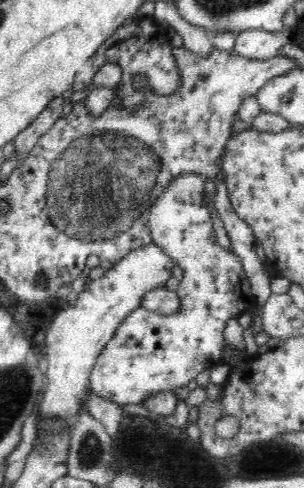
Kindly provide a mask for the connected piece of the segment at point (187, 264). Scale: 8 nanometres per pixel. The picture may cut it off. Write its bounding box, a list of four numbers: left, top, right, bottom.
[90,173,258,407]

